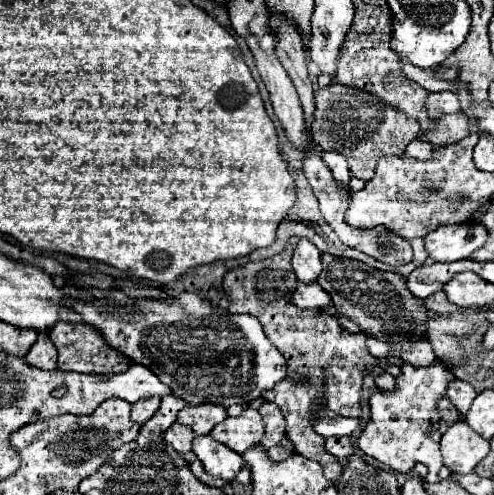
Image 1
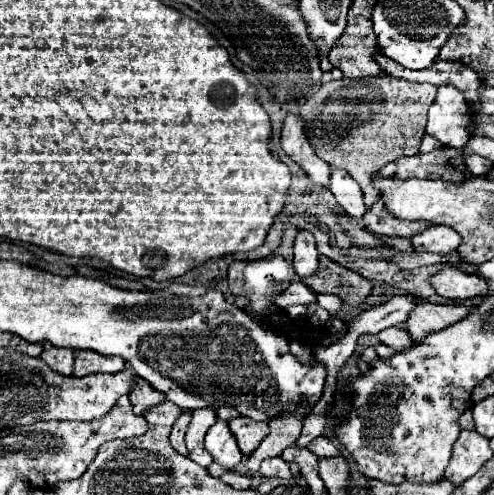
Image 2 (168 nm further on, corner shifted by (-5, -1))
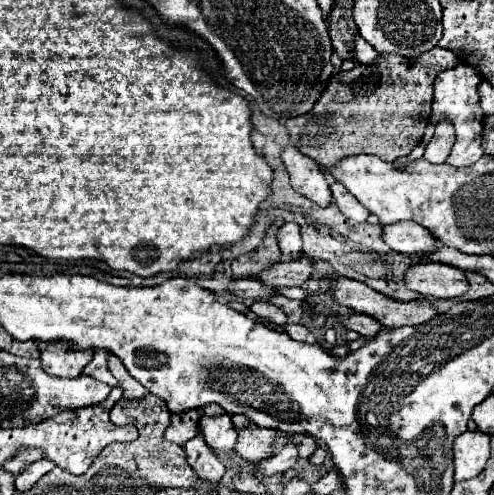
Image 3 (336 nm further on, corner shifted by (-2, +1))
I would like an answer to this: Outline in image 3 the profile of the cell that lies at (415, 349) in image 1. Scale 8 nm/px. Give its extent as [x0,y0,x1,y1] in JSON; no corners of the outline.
[340,314,382,338]

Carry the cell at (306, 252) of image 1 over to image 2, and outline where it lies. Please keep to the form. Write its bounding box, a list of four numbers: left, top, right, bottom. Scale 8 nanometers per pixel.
[293,230,319,278]

